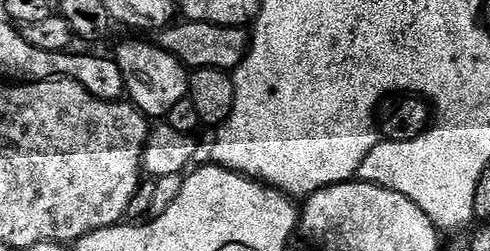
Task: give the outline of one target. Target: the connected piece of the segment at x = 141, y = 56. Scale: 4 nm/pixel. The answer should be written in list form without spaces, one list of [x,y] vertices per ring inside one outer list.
[[[132,39],[114,52],[114,58],[122,69],[127,98],[132,106],[138,108],[149,120],[163,120],[170,113],[170,109],[174,109],[174,105],[178,105],[178,101],[187,96],[189,68],[155,42],[143,43],[140,39]]]

